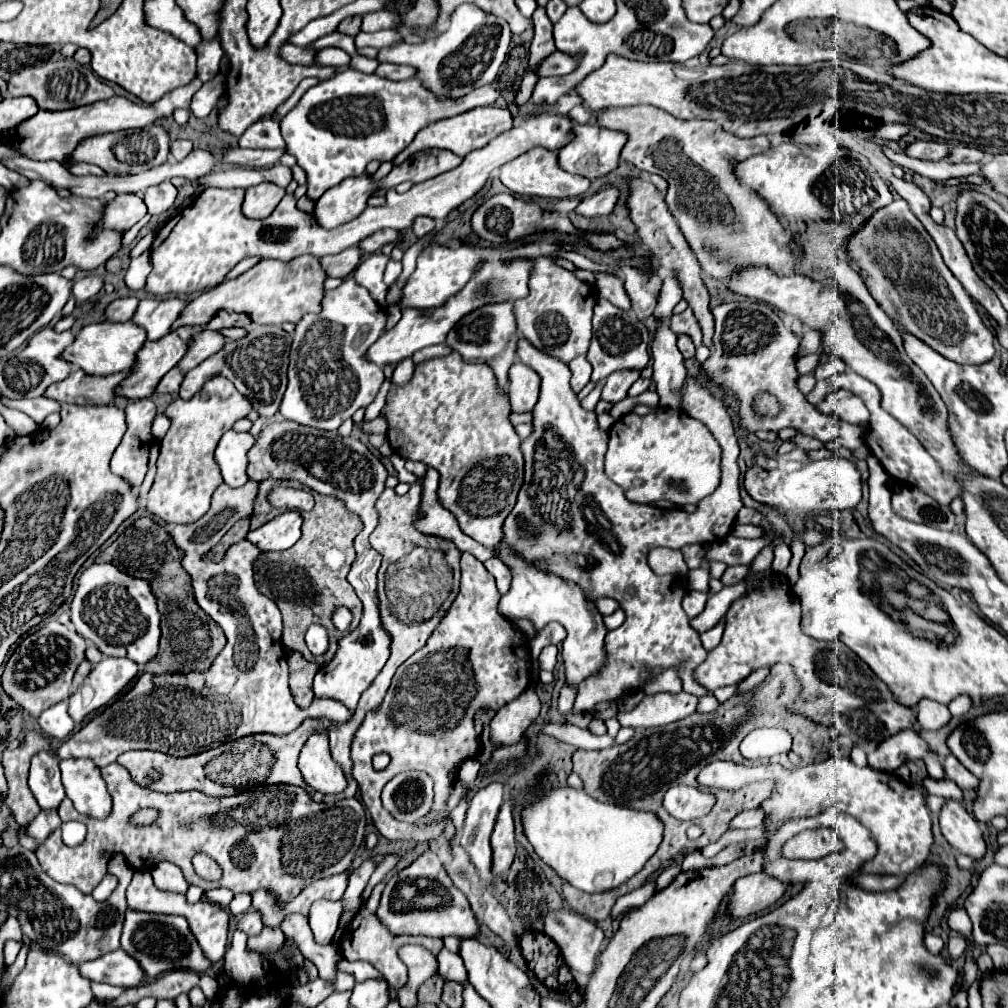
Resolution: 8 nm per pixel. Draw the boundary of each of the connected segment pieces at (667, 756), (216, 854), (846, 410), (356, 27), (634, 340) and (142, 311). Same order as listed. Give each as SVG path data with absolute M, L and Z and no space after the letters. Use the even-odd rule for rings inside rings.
M775 665L775 667L771 667L771 673L767 675L767 679L759 687L755 687L753 691L749 691L745 695L733 695L729 701L719 705L719 709L711 715L693 713L693 715L689 715L681 721L675 721L671 725L665 725L665 727L635 729L635 735L631 737L631 741L627 741L623 745L613 745L613 747L603 749L603 751L577 749L573 753L573 771L581 777L583 789L593 799L597 799L601 803L621 805L621 807L627 807L627 809L637 809L637 811L655 811L655 815L663 821L665 831L663 831L663 841L661 841L657 853L645 863L645 867L631 881L623 883L621 887L617 887L613 891L593 895L593 893L579 891L573 885L569 885L567 881L563 881L563 897L571 905L571 909L575 909L579 915L587 917L595 923L603 921L605 917L609 917L611 907L615 905L615 899L619 899L621 895L631 893L633 889L639 889L641 885L645 885L651 879L651 875L657 869L661 869L663 861L673 859L681 851L703 849L705 845L717 841L723 835L723 831L727 831L727 823L737 813L741 813L743 809L757 809L761 805L761 801L771 795L771 789L773 789L771 781L747 785L747 787L743 787L741 791L735 791L735 793L717 791L715 793L717 801L715 801L711 813L707 817L695 821L703 829L703 835L695 841L689 841L685 831L691 823L671 817L663 807L663 795L667 793L667 789L673 787L673 785L691 785L691 787L697 785L695 773L699 773L699 769L703 765L707 765L707 761L733 759L733 761L739 761L743 765L753 765L755 761L745 759L739 751L739 743L753 729L759 729L759 727L783 727L783 729L787 729L793 737L791 753L799 757L799 765L807 765L815 759L815 755L811 751L811 743L825 741L827 753L837 749L835 729L823 729L821 725L811 725L811 721L807 721L803 717L789 715L785 711L785 705L791 703L797 697L797 693L799 693L799 683L795 681L791 665ZM625 795L641 795L641 797L625 797Z
M111 763L107 767L101 769L101 775L107 783L107 791L113 799L113 807L111 813L105 819L95 819L95 817L87 817L77 813L77 809L73 807L71 799L63 799L61 805L57 807L61 821L81 821L87 825L87 837L81 845L77 847L67 847L61 841L61 829L55 829L45 843L35 851L43 871L65 885L75 885L79 891L83 891L85 895L91 895L91 891L97 887L97 883L103 879L103 875L107 873L107 861L101 857L101 851L109 851L109 853L121 853L127 863L135 869L149 869L153 863L157 861L169 861L173 865L177 865L185 879L191 885L199 885L203 891L215 889L217 887L227 887L233 893L243 893L243 891L255 891L259 887L267 887L271 889L275 895L279 895L279 899L283 903L291 901L293 897L299 895L299 891L309 885L313 879L321 879L327 877L327 871L331 869L331 875L343 873L349 863L353 861L357 849L363 843L363 831L365 831L365 809L363 805L353 797L353 799L345 799L343 807L325 807L323 803L315 803L309 793L303 787L277 787L277 785L269 785L263 787L261 791L247 791L247 793L239 793L235 797L209 797L201 791L179 791L179 793L155 793L155 791L147 791L147 789L139 789L139 785L135 785L127 773L125 767L121 767L119 763ZM253 797L269 797L271 805L281 805L281 809L285 809L285 819L281 821L271 821L267 827L259 827L259 829L247 829L243 823L235 821L235 813L239 807L241 809L249 809L249 803L253 803ZM141 807L155 807L161 811L161 819L155 823L155 827L131 827L129 825L129 817L141 809ZM195 853L207 853L211 859L215 859L219 863L219 867L223 869L223 877L217 882L209 882L199 879L195 875L194 868L191 867L191 859Z
M847 389L831 391L817 405L817 409L823 413L835 413L835 417L843 417L843 421L853 423L853 425L869 419L869 411L867 411L863 399L859 399L855 393L849 393Z
M353 16L347 17L345 21L341 21L341 27L337 29L337 31L341 31L341 33L347 33L347 35L357 35L361 31L361 16Z
M599 299L593 315L593 341L587 351L587 361L593 367L591 381L599 383L607 375L623 369L641 371L649 363L649 333L647 327L633 315L623 309L617 309L609 301Z
M147 297L147 299L141 299L139 313L135 313L133 323L143 325L147 329L149 341L157 341L163 335L171 333L171 325L181 317L187 305L189 301L179 297L167 297L167 299Z

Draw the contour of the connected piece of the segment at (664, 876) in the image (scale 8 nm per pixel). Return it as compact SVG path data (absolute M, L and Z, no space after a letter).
M672 865L667 869L663 869L657 877L655 877L655 891L659 891L659 889L665 889L677 875L682 872L681 866Z

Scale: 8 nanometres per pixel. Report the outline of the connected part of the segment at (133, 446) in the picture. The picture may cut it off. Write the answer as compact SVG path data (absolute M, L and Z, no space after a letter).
M137 399L125 407L127 433L111 458L111 471L139 487L149 463L149 449L155 441L151 427L155 421L155 405L151 399Z

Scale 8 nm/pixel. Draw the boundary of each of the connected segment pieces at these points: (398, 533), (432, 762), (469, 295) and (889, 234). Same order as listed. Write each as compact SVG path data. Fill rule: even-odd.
M413 483L411 489L405 493L405 495L395 495L393 489L385 489L377 503L375 503L375 509L379 513L379 525L375 527L375 531L371 533L371 547L375 547L383 561L397 561L401 557L405 557L407 553L411 553L415 547L425 547L425 549L433 549L433 551L443 551L445 557L447 557L447 563L451 565L453 569L453 589L449 593L449 599L445 599L447 603L451 601L451 597L457 595L457 587L459 587L459 557L461 557L461 551L447 539L437 539L437 537L429 537L429 535L423 535L419 533L415 527L413 527L413 517L415 517L415 511L417 511L417 505L419 505L419 499L421 499L421 483Z
M463 553L463 557L461 557L461 591L459 591L457 599L453 601L449 613L439 623L439 629L435 629L435 633L431 635L431 641L427 641L427 645L419 653L413 653L411 661L405 661L397 669L393 681L391 681L391 689L387 691L383 703L365 715L361 727L357 729L357 733L353 737L353 745L351 745L353 779L361 787L361 799L365 803L367 811L371 813L373 825L377 827L377 831L383 837L387 837L391 841L409 839L415 843L423 843L423 841L437 837L443 831L445 823L439 823L433 827L423 827L423 823L431 821L437 813L443 811L445 799L449 795L449 787L453 785L453 781L457 777L461 761L475 757L479 751L477 737L473 731L475 711L483 709L483 707L491 707L497 711L503 705L507 705L509 701L517 699L523 693L523 689L529 687L531 673L529 673L529 651L527 651L527 643L525 643L527 637L521 637L521 633L515 633L511 629L509 621L497 613L499 597L501 597L501 593L495 585L495 577L491 577L491 573L483 567L483 563L477 557L473 557L471 553ZM397 711L411 715L411 725L397 723L393 717L393 713L397 713ZM369 751L373 751L371 757L381 751L389 753L391 755L389 767L385 771L375 771L371 767ZM401 771L427 771L435 781L433 811L421 823L415 823L415 825L395 821L381 805L381 791L383 791L385 783Z
M507 257L507 259L497 259L497 261L487 261L477 273L471 277L471 281L455 293L455 297L449 297L441 307L429 309L429 311L419 311L419 309L401 309L403 317L401 321L391 329L385 331L375 345L367 351L367 359L371 359L375 365L383 367L387 363L399 363L405 357L411 357L415 351L429 347L429 345L439 345L445 343L447 333L469 313L477 311L483 305L489 303L501 303L501 301L517 301L529 295L529 277L533 271L535 259L531 257Z
M895 199L893 203L875 211L863 223L863 227L847 239L845 247L847 247L845 257L841 253L839 253L839 257L843 261L855 263L859 267L859 277L863 279L871 297L881 305L881 309L889 315L889 319L893 323L897 321L907 333L919 337L931 349L939 351L945 359L949 359L957 365L983 365L983 363L993 359L993 355L995 355L993 331L989 331L989 327L983 323L983 319L977 311L977 305L967 295L963 285L953 277L949 267L941 261L941 255L939 255L939 249L935 247L935 241L925 231L921 221L911 213L905 199ZM883 291L887 295L887 301L881 297Z

